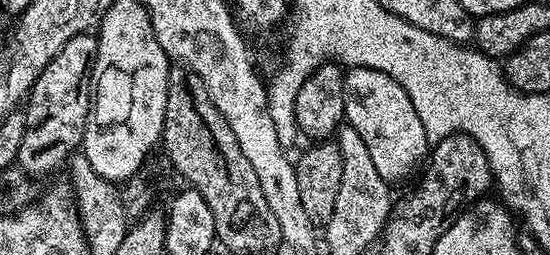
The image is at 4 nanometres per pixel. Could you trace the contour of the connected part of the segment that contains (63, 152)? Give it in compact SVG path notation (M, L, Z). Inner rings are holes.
M92 31L79 34L47 62L33 84L24 105L25 129L17 164L26 177L45 176L64 165L81 148L81 139L91 111L93 63L97 60L97 37Z

